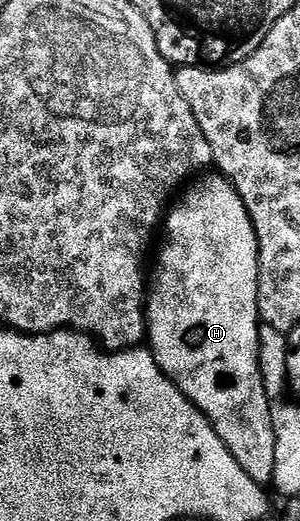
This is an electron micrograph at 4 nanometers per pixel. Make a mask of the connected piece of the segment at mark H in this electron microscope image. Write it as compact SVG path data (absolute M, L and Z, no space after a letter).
M214 175L215 177L200 176L192 180L190 184L182 190L181 196L170 206L169 212L165 217L165 229L167 234L163 237L163 250L159 253L159 266L155 269L155 282L152 280L147 294L147 335L146 344L149 346L152 355L155 357L157 367L165 376L177 386L186 397L189 398L209 419L213 431L229 447L229 455L241 463L241 471L249 475L259 485L270 486L271 476L275 473L275 448L280 448L281 441L275 438L275 417L271 414L271 401L267 398L267 385L263 382L263 369L259 356L259 308L257 307L257 279L259 278L259 244L257 235L253 231L253 223L249 219L249 211L237 195L237 191L228 183L226 177Z

